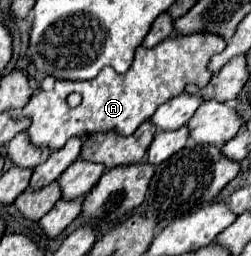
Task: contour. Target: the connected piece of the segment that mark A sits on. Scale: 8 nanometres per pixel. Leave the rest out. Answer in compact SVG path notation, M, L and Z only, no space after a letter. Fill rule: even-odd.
M191 33L191 37L173 35L153 49L141 45L135 51L135 61L127 73L119 75L111 69L103 69L95 81L57 81L51 91L33 93L19 117L31 117L29 137L33 145L47 145L51 151L61 149L71 137L83 137L99 131L115 129L121 135L131 135L141 123L151 119L151 113L155 113L161 103L183 93L189 83L205 87L213 77L207 69L209 59L211 55L223 51L225 45L227 41L223 41L223 37L215 37L215 33ZM69 93L81 93L81 105L69 107Z

